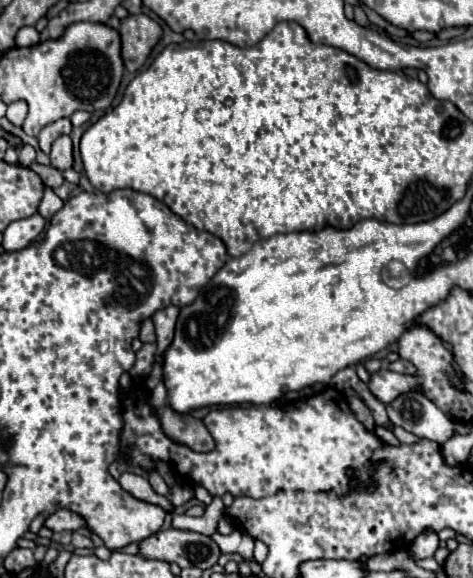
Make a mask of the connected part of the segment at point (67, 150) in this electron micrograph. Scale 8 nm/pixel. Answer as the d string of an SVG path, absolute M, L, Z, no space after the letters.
M60 136L60 138L52 144L50 162L52 162L52 166L58 168L58 170L72 168L72 140L70 140L70 136Z

